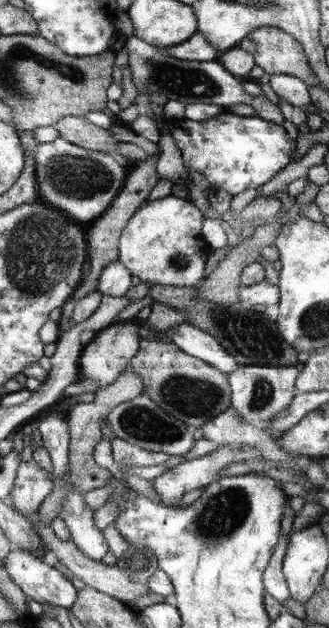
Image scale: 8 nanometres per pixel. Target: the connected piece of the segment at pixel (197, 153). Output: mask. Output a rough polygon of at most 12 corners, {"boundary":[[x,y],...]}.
{"boundary":[[222,112],[165,123],[232,196],[290,164],[284,125]]}

